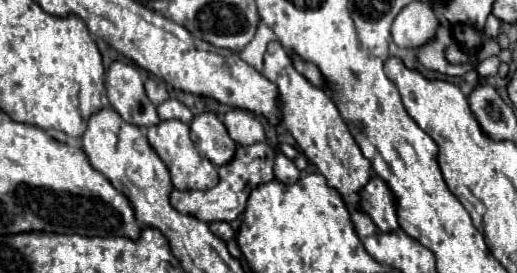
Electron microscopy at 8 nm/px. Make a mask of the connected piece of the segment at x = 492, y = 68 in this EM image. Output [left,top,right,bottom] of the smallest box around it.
[476,56,500,78]

